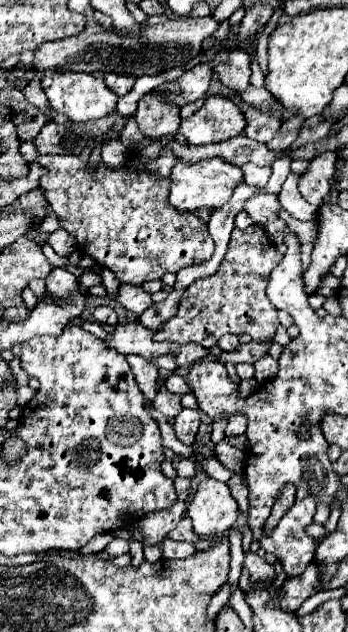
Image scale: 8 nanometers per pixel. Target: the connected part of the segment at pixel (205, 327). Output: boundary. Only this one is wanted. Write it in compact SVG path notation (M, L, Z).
M249 226L245 230L235 228L219 272L193 282L183 292L183 298L179 300L179 312L155 332L153 340L155 342L167 340L173 344L197 342L205 348L215 346L225 332L237 336L249 334L255 342L271 340L277 332L279 320L277 320L277 308L273 308L273 304L269 302L265 288L271 270L281 262L281 258L283 254L277 252L275 242L271 240L271 236L265 234L261 226Z

